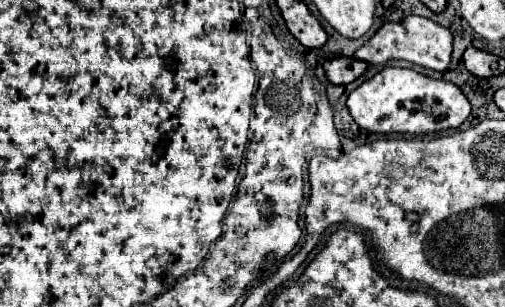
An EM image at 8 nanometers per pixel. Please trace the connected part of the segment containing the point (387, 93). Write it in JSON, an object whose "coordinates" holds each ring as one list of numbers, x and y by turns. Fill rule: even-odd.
{"coordinates":[[384,68,348,96,348,108,356,124,380,134,430,134,458,128,470,116,470,102,456,84,434,80,410,68]]}

